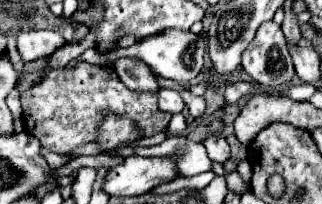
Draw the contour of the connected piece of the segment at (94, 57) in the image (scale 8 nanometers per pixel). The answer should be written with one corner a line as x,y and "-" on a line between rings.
166,29
162,31
160,35
150,35
146,39
140,39
138,43
134,43
126,48
117,48
108,54
102,54
95,48
87,49
80,57
70,61
68,67
75,67
82,61
107,65
112,63
121,57
136,57
140,61
144,61
156,75
164,77
164,79
174,79
178,83
184,83
184,81
190,81
194,79
202,65
204,65
204,51
206,51
206,43
204,43
204,37
202,35
196,35
192,31
180,31
180,29

